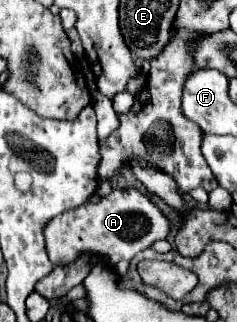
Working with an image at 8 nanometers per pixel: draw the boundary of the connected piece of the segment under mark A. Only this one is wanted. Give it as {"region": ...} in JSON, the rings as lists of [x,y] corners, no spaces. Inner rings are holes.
{"region":[[[133,187],[113,189],[109,195],[97,201],[89,199],[77,209],[69,209],[49,221],[45,227],[47,253],[53,265],[69,265],[79,255],[103,255],[109,265],[117,265],[121,259],[131,261],[139,251],[153,245],[157,239],[165,239],[169,233],[169,221],[151,203],[151,199]]]}

